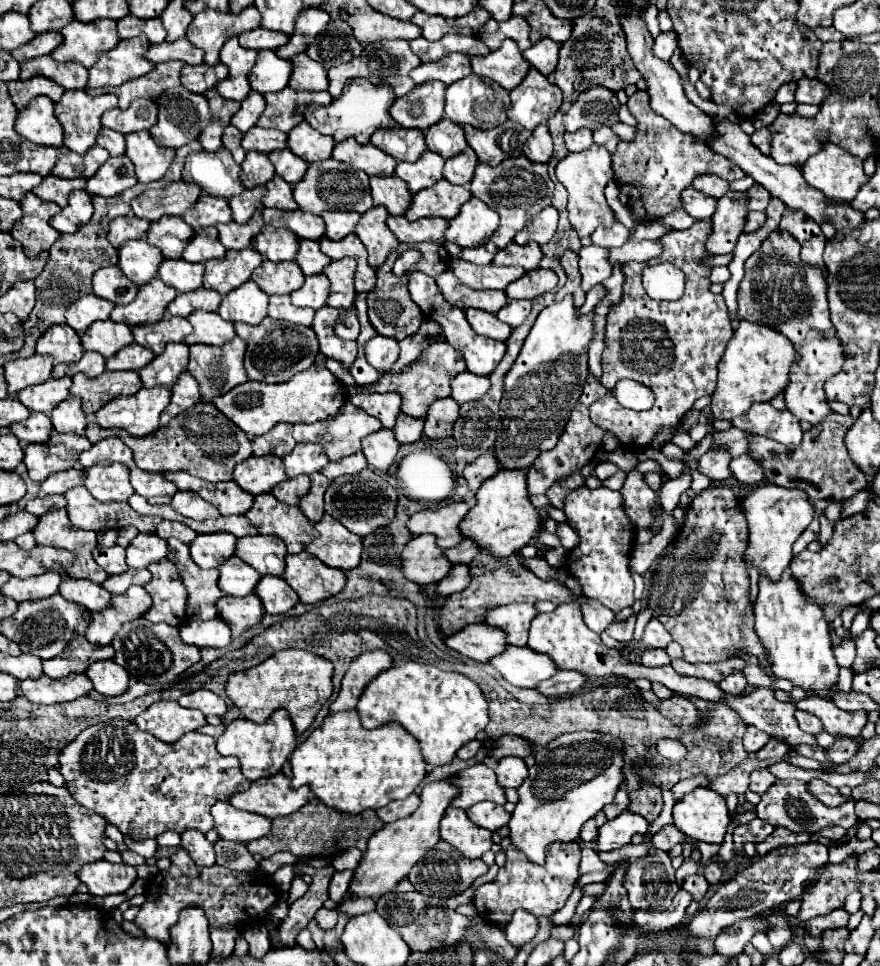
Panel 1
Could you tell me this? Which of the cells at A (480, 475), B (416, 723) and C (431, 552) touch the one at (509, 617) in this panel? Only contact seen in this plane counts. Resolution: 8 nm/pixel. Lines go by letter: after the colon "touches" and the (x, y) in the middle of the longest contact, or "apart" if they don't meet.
A: apart
B: apart
C: apart

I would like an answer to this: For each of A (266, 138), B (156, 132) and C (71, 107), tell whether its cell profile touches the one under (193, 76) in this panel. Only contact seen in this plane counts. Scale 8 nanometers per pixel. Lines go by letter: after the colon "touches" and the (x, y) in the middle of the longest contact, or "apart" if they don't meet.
A: apart
B: touches (191, 90)
C: apart

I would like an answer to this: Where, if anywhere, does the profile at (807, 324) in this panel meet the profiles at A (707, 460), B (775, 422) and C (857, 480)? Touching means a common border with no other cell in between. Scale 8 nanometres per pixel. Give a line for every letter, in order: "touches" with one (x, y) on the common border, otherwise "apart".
A: apart
B: touches (793, 414)
C: touches (822, 420)

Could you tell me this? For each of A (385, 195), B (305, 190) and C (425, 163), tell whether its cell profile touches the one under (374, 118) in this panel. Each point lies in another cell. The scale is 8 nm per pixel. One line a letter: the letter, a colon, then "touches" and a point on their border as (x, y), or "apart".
A: apart
B: apart
C: apart

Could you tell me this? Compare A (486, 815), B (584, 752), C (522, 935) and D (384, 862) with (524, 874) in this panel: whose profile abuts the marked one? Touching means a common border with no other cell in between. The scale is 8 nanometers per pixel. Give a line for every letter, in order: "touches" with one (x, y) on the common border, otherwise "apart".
A: apart
B: touches (545, 851)
C: touches (518, 909)
D: apart

